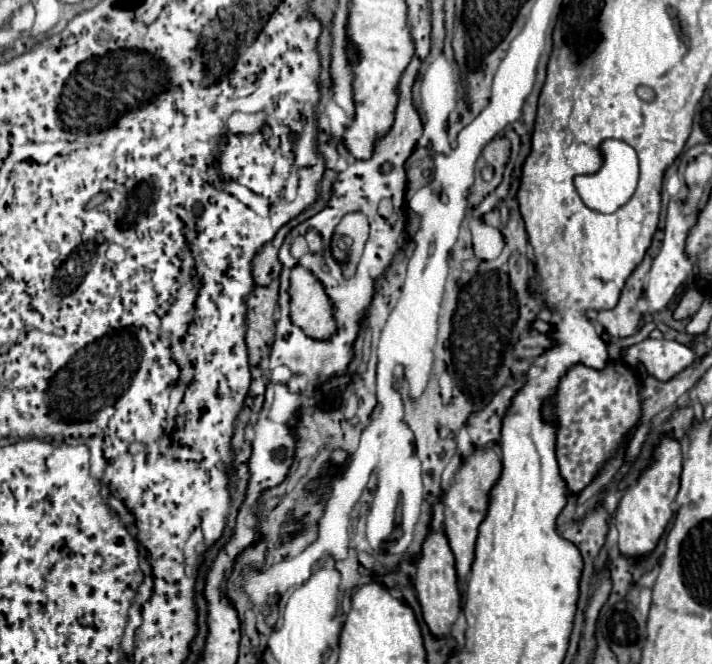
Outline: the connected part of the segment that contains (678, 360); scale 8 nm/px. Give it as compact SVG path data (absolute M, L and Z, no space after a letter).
M643 340L631 348L627 348L623 360L629 366L643 364L645 370L657 380L669 380L687 368L695 356L693 350L685 344L673 340Z

